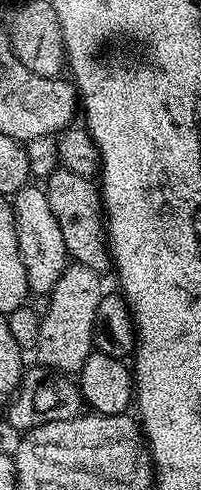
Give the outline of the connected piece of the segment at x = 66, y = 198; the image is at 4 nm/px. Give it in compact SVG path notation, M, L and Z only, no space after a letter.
M58 166L44 181L43 187L49 196L51 211L59 221L59 231L63 233L63 242L70 257L99 274L110 271L111 257L98 185L90 177L71 174L71 170Z

